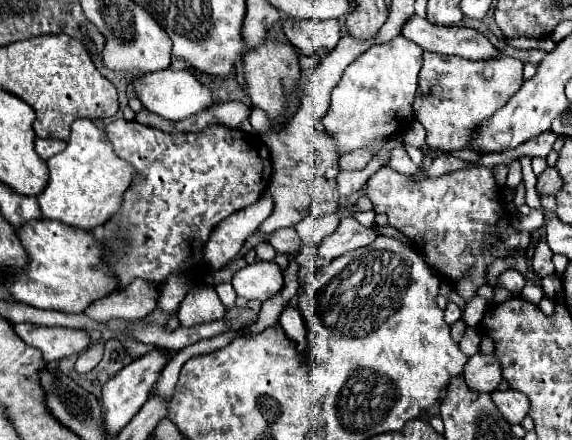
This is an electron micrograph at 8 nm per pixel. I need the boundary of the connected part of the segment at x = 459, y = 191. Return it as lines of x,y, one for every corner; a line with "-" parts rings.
384,166
380,172
376,172
368,184
366,184
366,196
374,202
376,214
384,212
388,216
388,224
398,228
402,234
410,238
410,244
420,248
422,258
426,264
442,278
448,278
450,284
460,292
460,296
468,302
476,296
478,286
486,284
486,266
496,260
504,258
508,252
516,248
526,248
530,242
528,232
516,232
510,224
506,214
502,214
500,208
500,188
496,186
492,168
484,166
470,166
440,178
424,178
414,180
412,176
398,174
392,168

